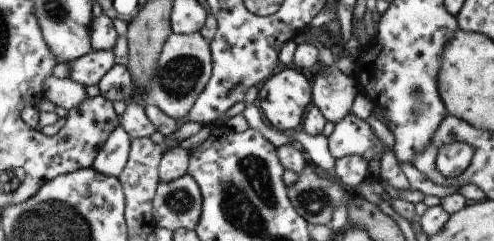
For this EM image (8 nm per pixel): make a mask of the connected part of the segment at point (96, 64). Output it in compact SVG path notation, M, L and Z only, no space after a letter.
M90 50L69 64L68 79L86 87L98 85L100 80L114 67L113 51Z

